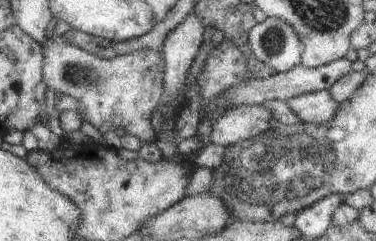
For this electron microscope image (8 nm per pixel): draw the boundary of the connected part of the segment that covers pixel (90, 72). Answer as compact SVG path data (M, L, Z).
M55 33L43 41L43 80L47 88L54 91L57 98L68 95L76 99L80 103L76 110L80 117L102 135L122 128L144 142L156 141L150 120L158 103L164 100L164 70L163 53L153 49L139 49L106 59Z

